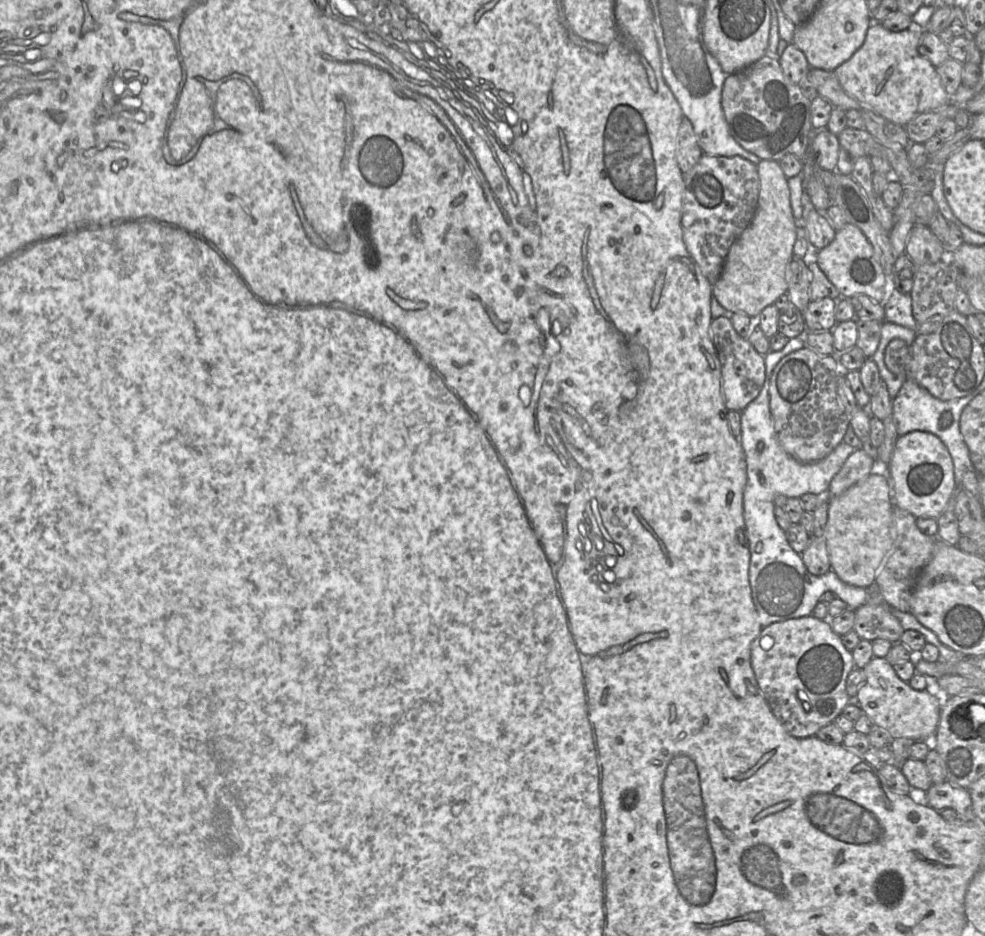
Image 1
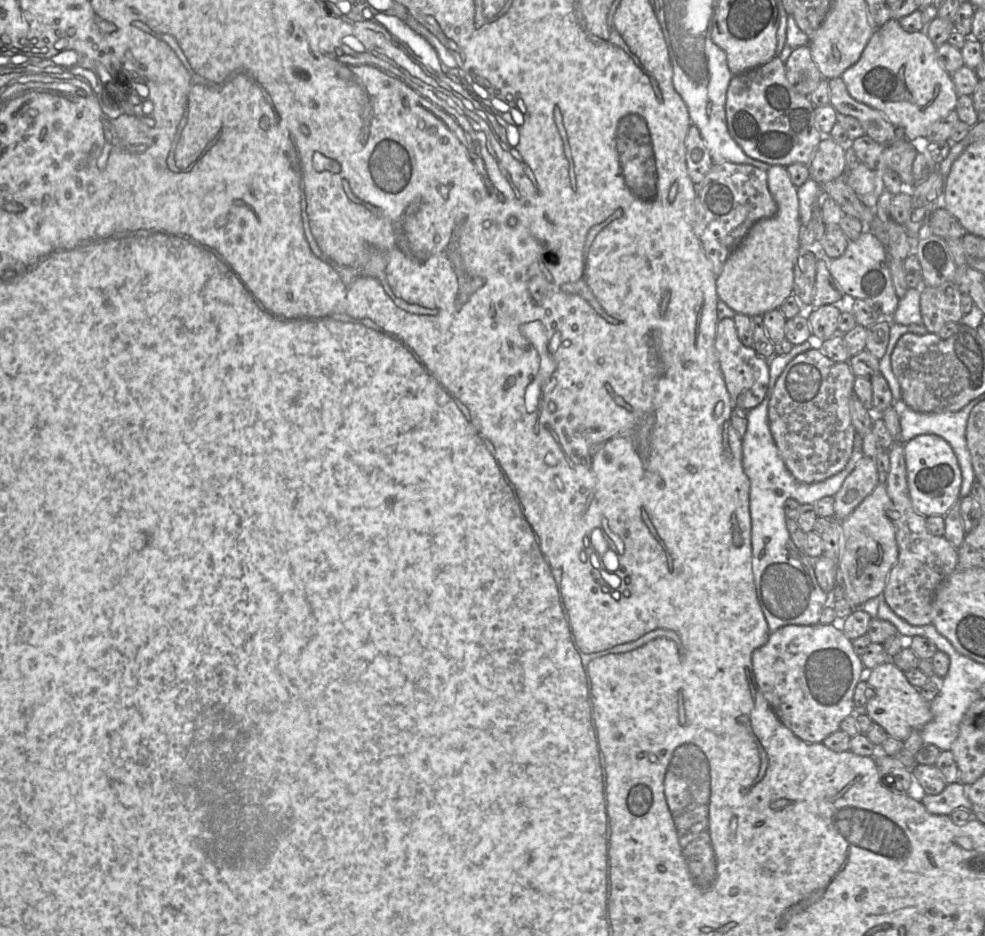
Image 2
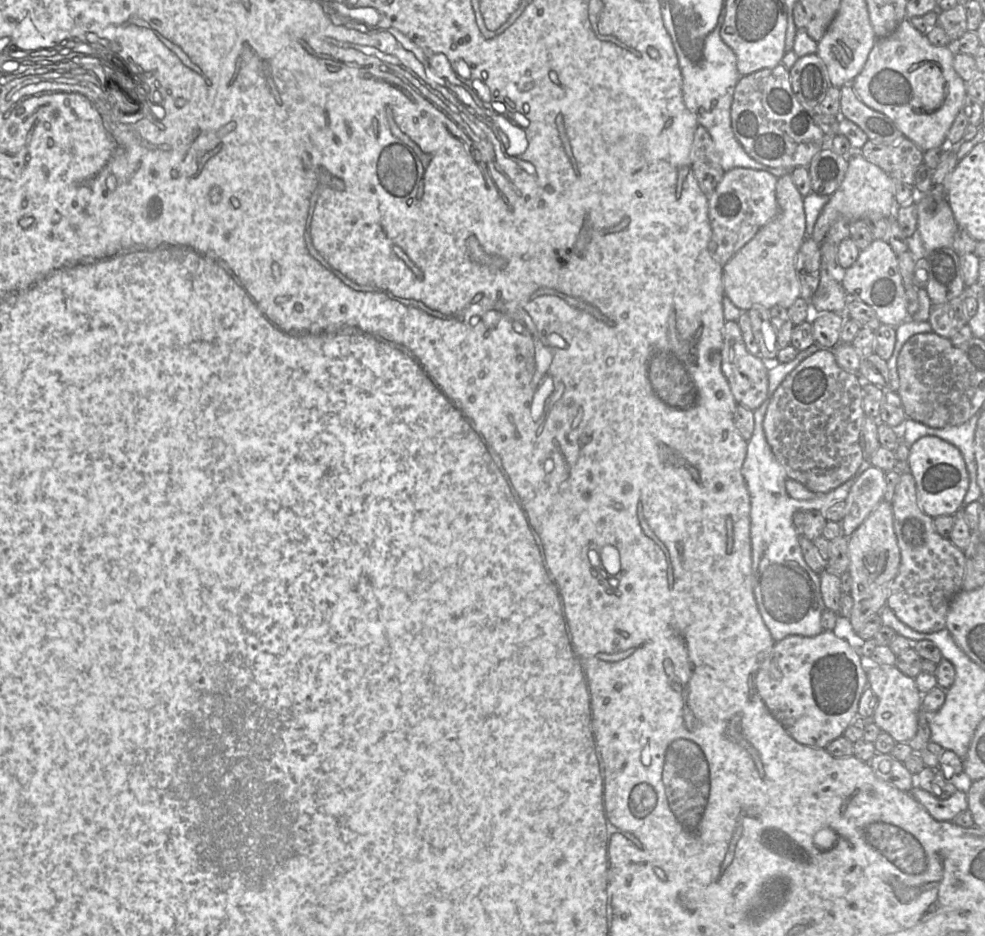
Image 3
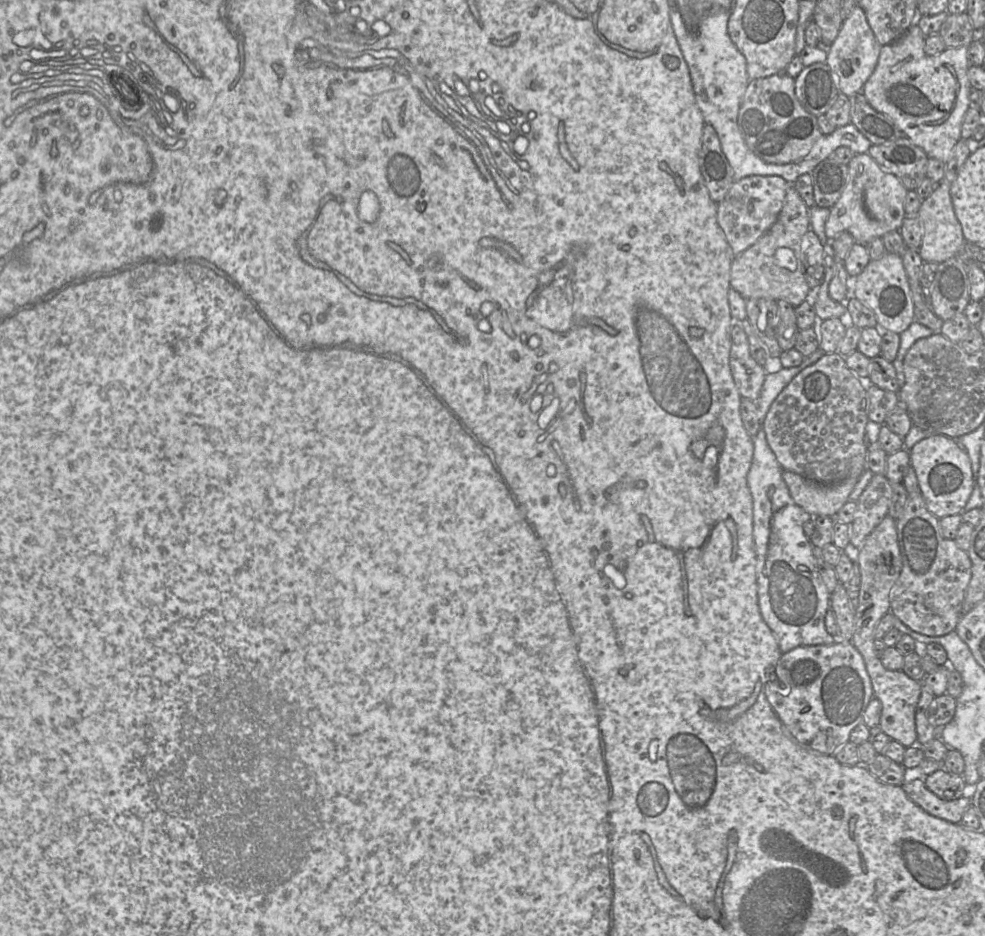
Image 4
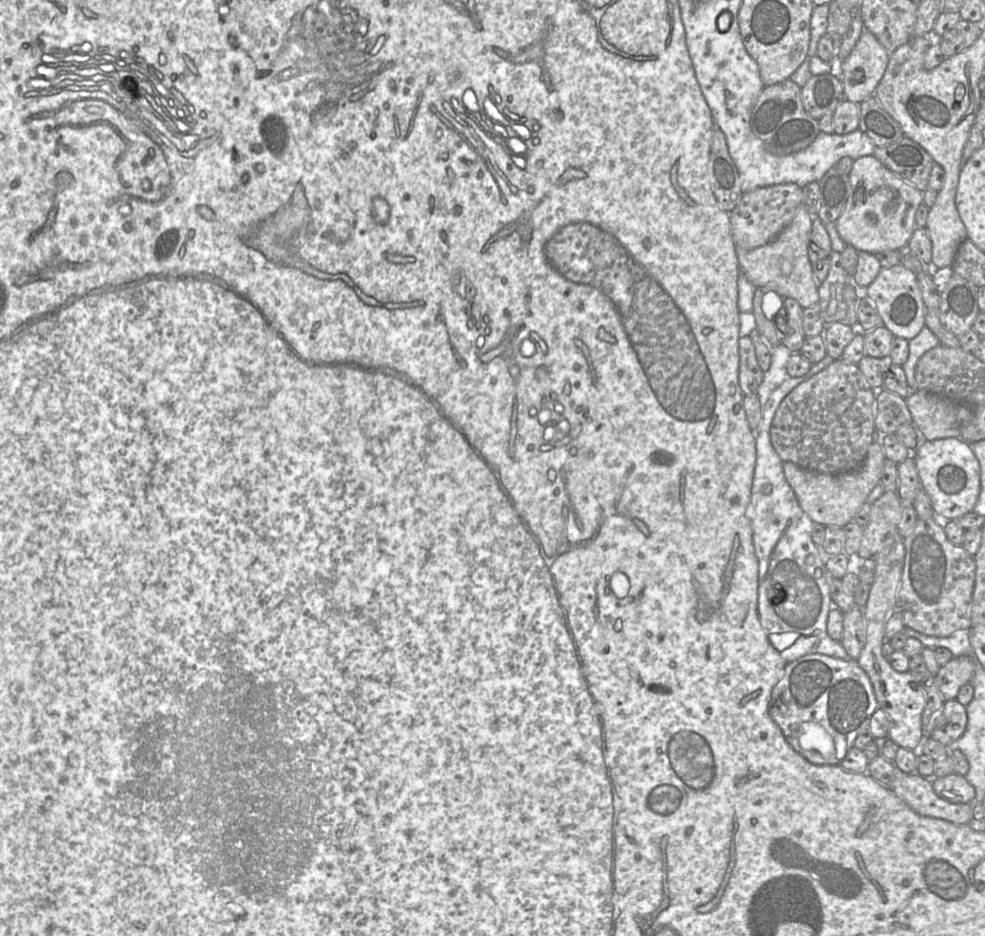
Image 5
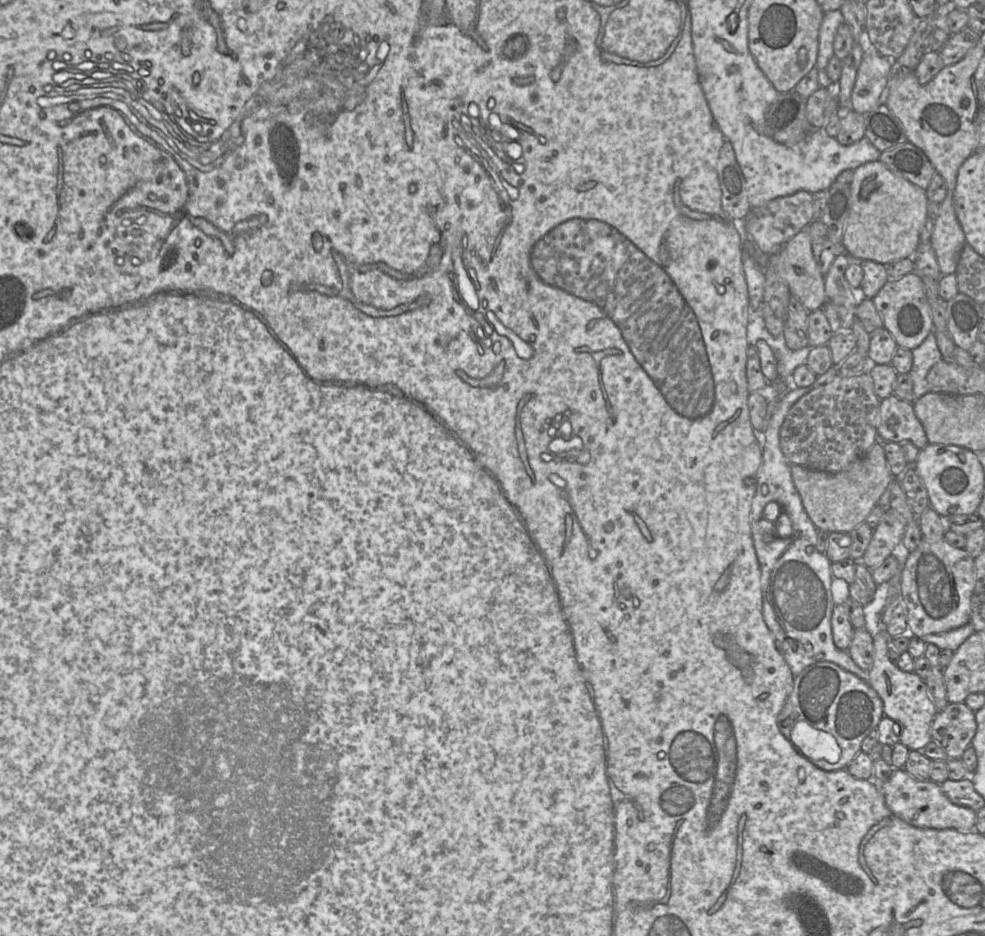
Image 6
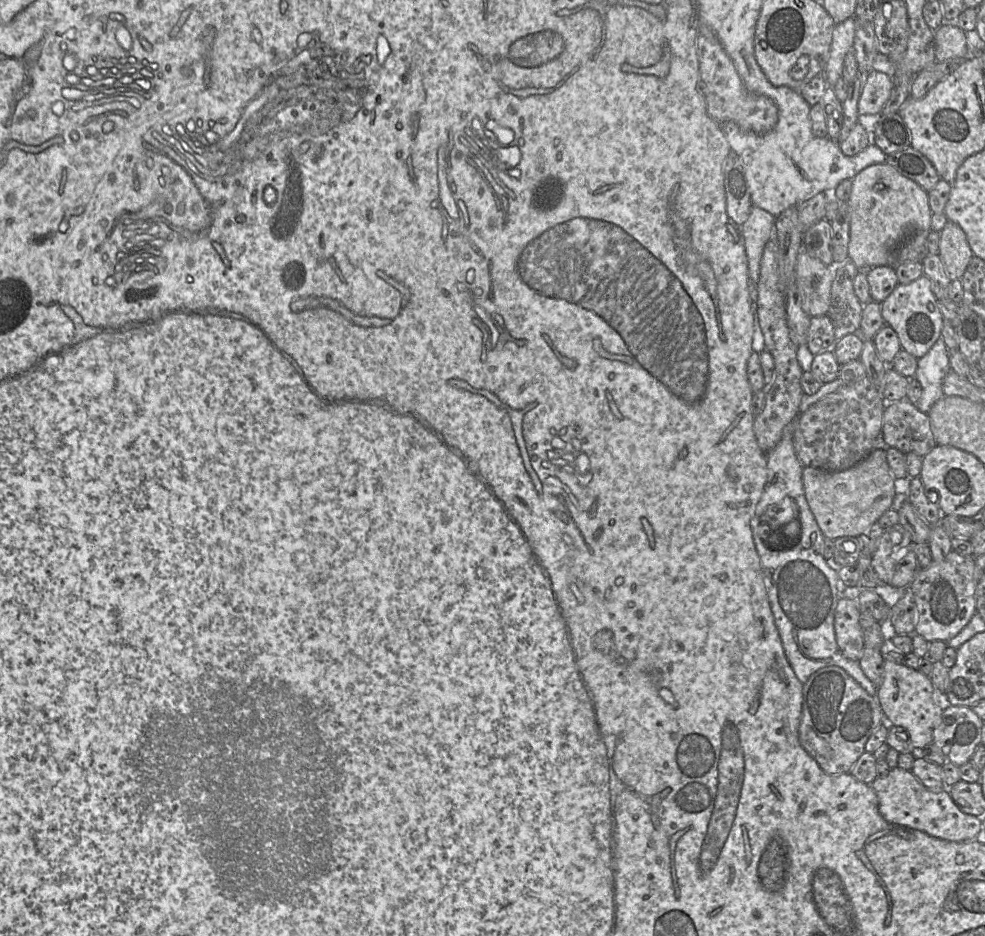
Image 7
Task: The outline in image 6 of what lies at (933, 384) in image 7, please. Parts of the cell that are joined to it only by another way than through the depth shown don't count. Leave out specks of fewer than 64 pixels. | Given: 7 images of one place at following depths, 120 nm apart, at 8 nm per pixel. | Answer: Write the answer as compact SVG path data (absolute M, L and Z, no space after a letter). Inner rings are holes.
M934 333L927 335L924 341L911 351L913 363L908 375L913 384L913 399L917 400L929 392L926 380L927 373L934 364L942 360L942 355Z

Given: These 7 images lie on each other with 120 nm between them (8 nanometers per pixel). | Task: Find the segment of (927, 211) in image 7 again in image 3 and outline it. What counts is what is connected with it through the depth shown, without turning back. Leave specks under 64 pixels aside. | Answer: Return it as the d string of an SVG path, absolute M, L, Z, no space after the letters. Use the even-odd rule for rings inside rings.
M853 152L848 158L848 168L839 188L830 196L829 202L819 215L812 233L812 239L821 244L827 238L829 228L839 217L850 221L863 218L897 218L899 205L895 200L895 183L883 169L867 160L861 152Z

